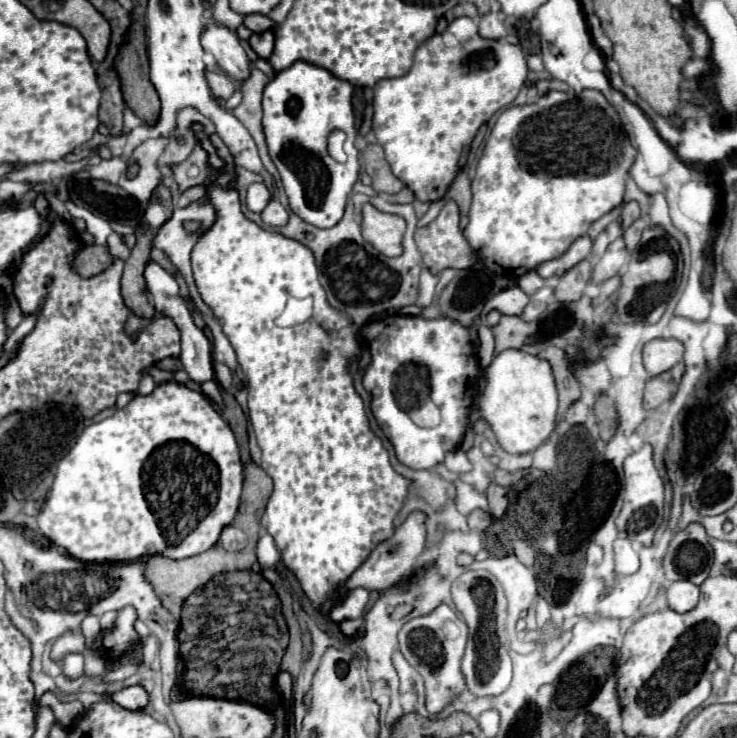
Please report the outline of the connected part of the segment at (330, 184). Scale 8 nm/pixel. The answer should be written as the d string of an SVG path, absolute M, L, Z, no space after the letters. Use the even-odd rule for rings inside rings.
M298 60L290 68L278 72L264 88L262 126L270 158L280 172L292 212L318 228L330 228L340 222L348 194L358 180L352 92L354 86L350 82L340 80L326 68L304 60ZM332 130L344 130L348 134L346 164L338 164L326 152L326 138Z

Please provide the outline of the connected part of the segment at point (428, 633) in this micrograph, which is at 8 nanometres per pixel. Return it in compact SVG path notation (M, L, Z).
M440 604L426 616L410 618L398 632L400 652L420 672L420 676L426 682L426 708L432 714L440 712L464 688L460 660L464 654L466 638L468 638L466 622L460 620L448 604Z

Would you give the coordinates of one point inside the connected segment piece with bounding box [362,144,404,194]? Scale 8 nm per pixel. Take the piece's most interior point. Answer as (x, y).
(375, 164)

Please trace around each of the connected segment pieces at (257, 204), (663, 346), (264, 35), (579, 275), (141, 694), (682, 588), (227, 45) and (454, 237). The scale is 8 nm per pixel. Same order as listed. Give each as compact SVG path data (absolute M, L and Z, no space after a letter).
M256 182L256 184L250 184L248 188L248 196L246 196L246 206L248 210L252 212L262 212L266 208L266 204L270 202L270 192L266 188L266 184L262 182Z
M656 338L644 346L642 362L644 362L650 376L658 376L658 374L670 370L674 364L682 362L682 356L684 356L682 342L678 342L674 338L668 338L668 340Z
M264 30L260 34L252 34L248 42L260 58L268 58L274 50L274 30Z
M582 260L574 268L570 268L564 276L558 278L558 284L554 288L554 296L560 302L574 302L580 300L584 294L584 280L590 282L590 260Z
M136 684L136 686L122 688L120 692L114 692L114 694L112 694L112 700L114 700L116 704L120 704L122 708L128 708L128 710L142 710L142 708L148 704L150 696L148 696L148 692L144 690L144 686Z
M682 580L682 582L672 582L670 588L666 590L666 598L668 598L668 606L678 612L678 614L686 614L690 612L698 600L700 600L700 586Z
M212 22L202 32L202 48L210 52L218 66L234 80L246 80L250 76L250 62L240 46L238 36L224 24Z
M448 200L436 220L432 220L428 226L416 230L416 246L418 246L418 250L424 258L424 264L428 266L428 270L432 274L436 274L444 268L468 268L468 266L474 264L472 248L470 248L468 240L464 238L464 234L460 232L458 222L460 222L458 206L456 206L454 200Z

